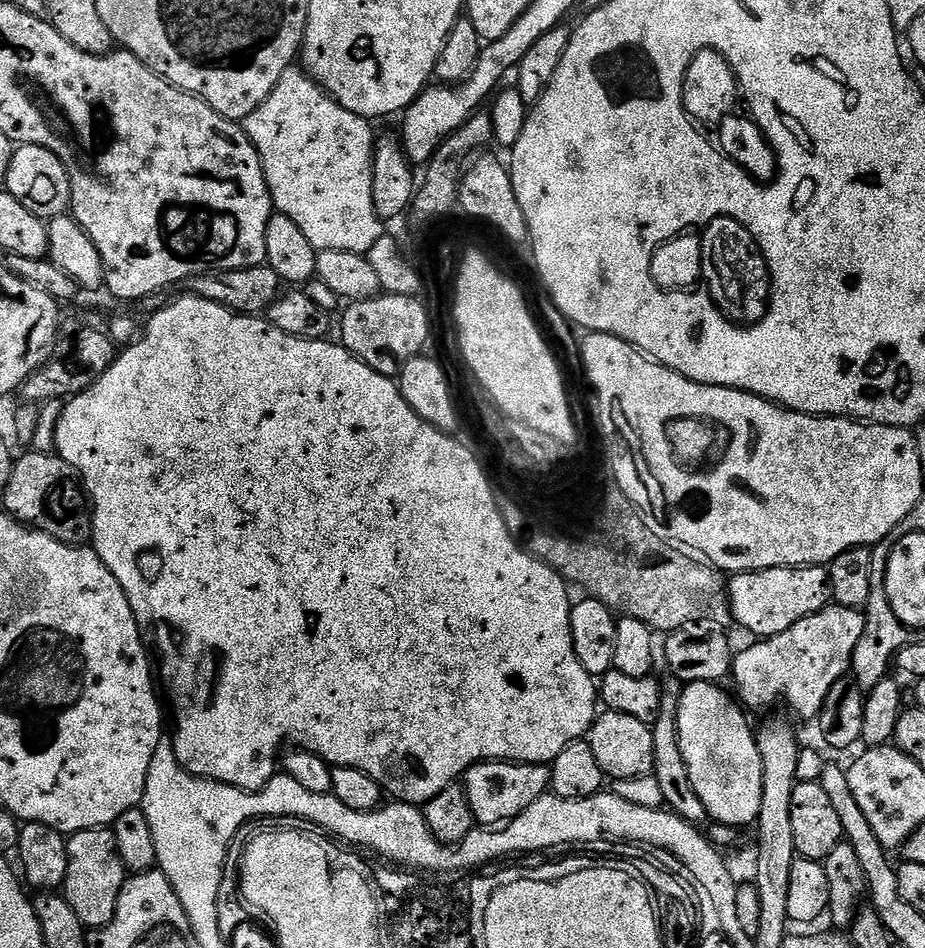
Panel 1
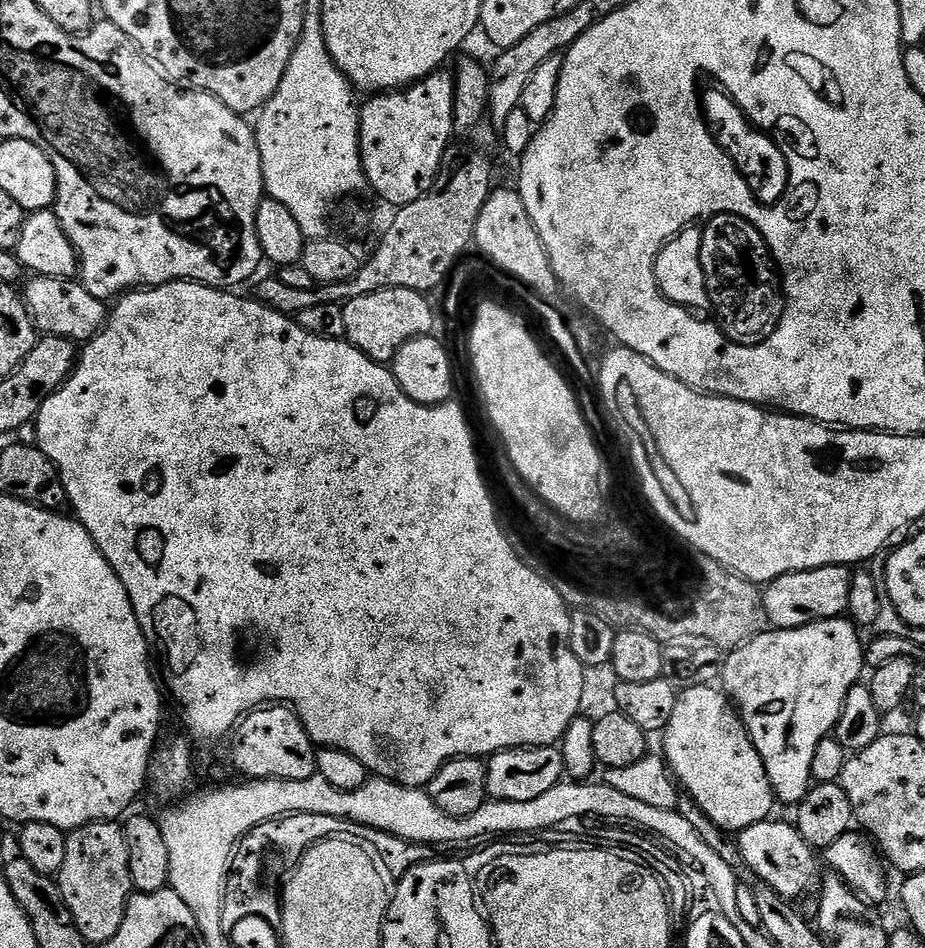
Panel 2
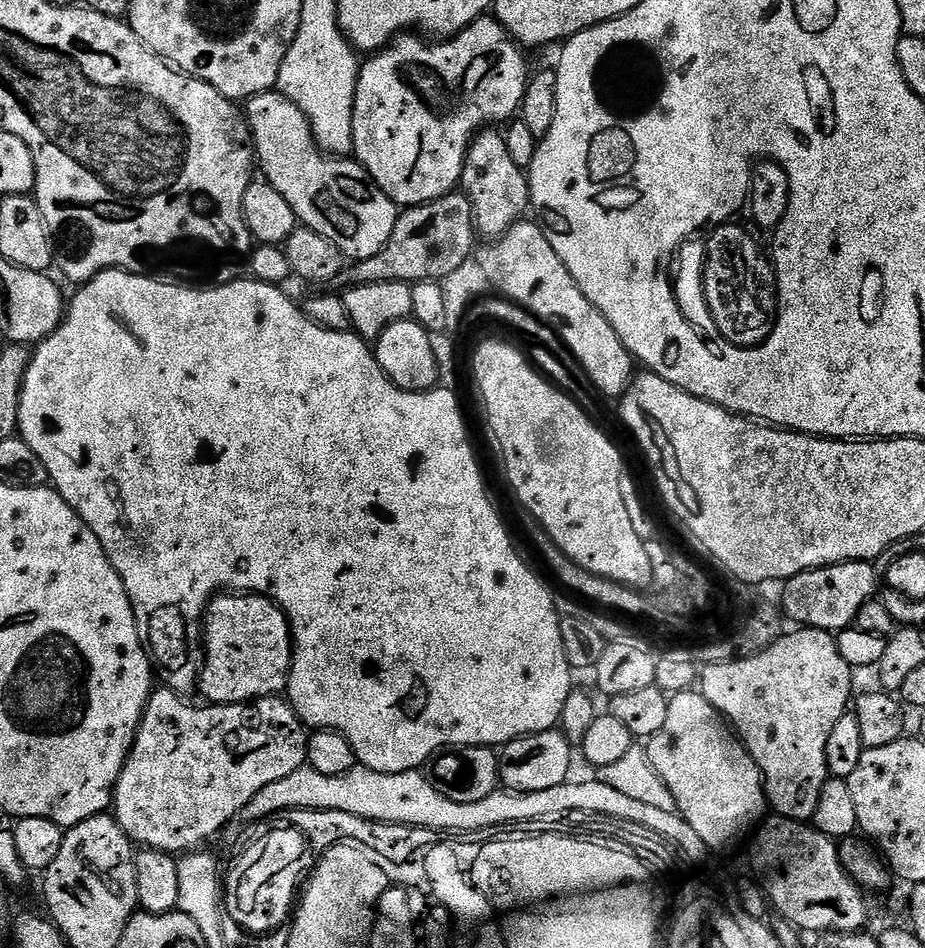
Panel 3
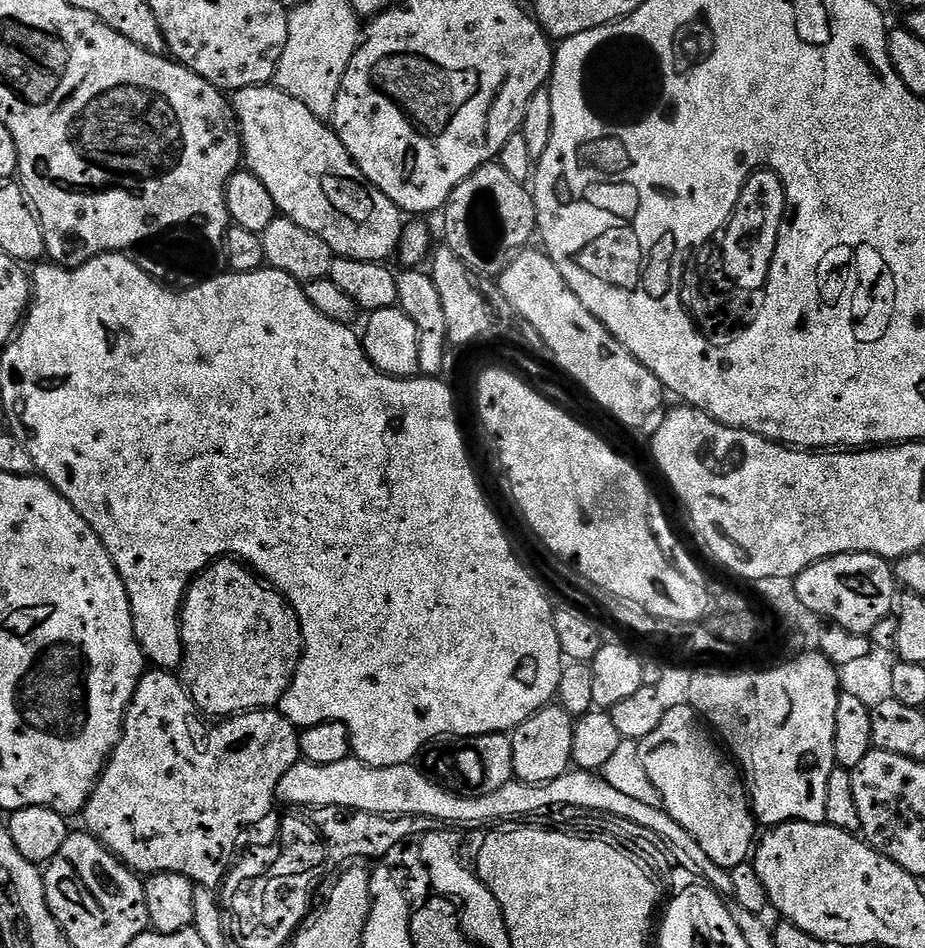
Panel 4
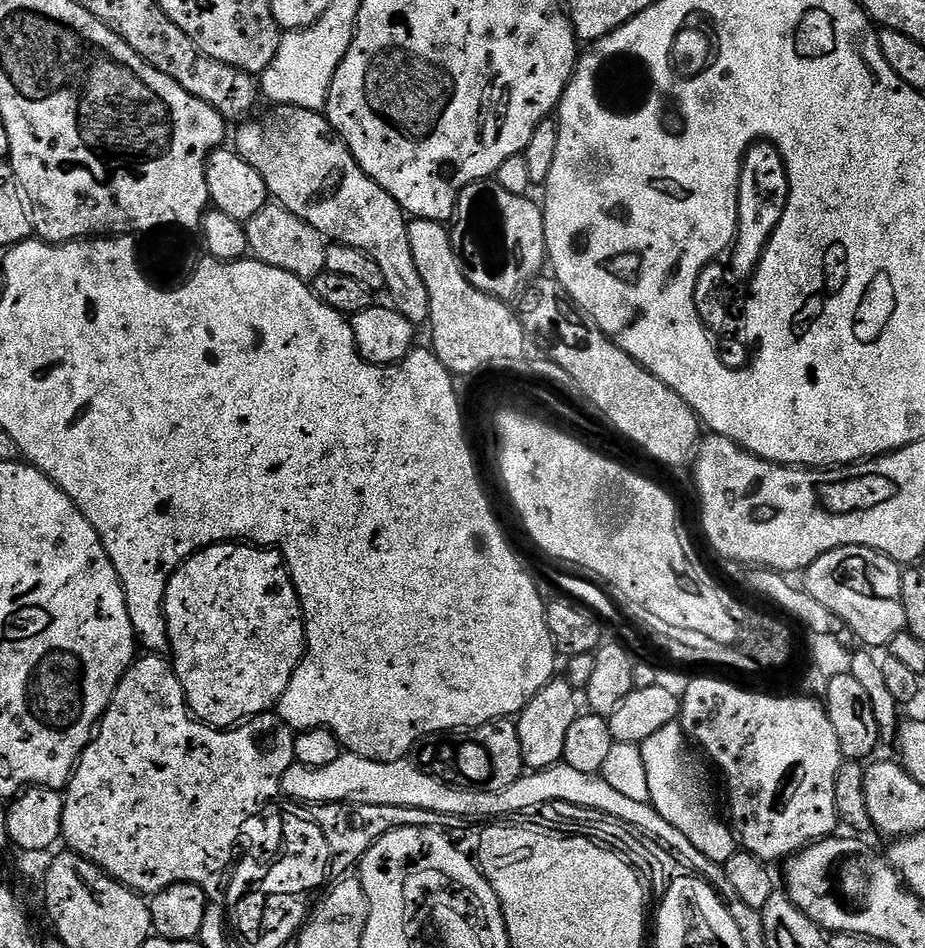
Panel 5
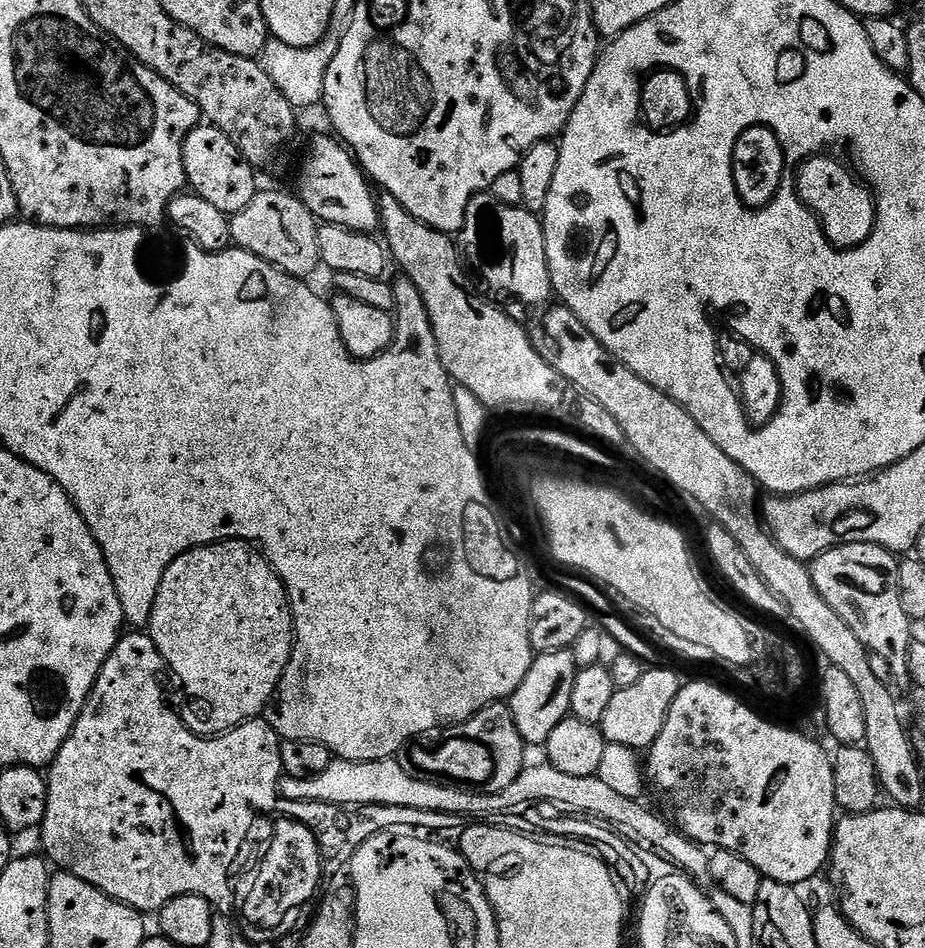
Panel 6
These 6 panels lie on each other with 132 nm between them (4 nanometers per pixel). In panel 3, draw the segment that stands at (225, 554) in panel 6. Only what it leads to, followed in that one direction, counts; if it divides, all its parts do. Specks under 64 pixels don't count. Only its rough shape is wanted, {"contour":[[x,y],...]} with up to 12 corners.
{"contour":[[259,594],[204,614],[199,695],[280,696],[292,625]]}

